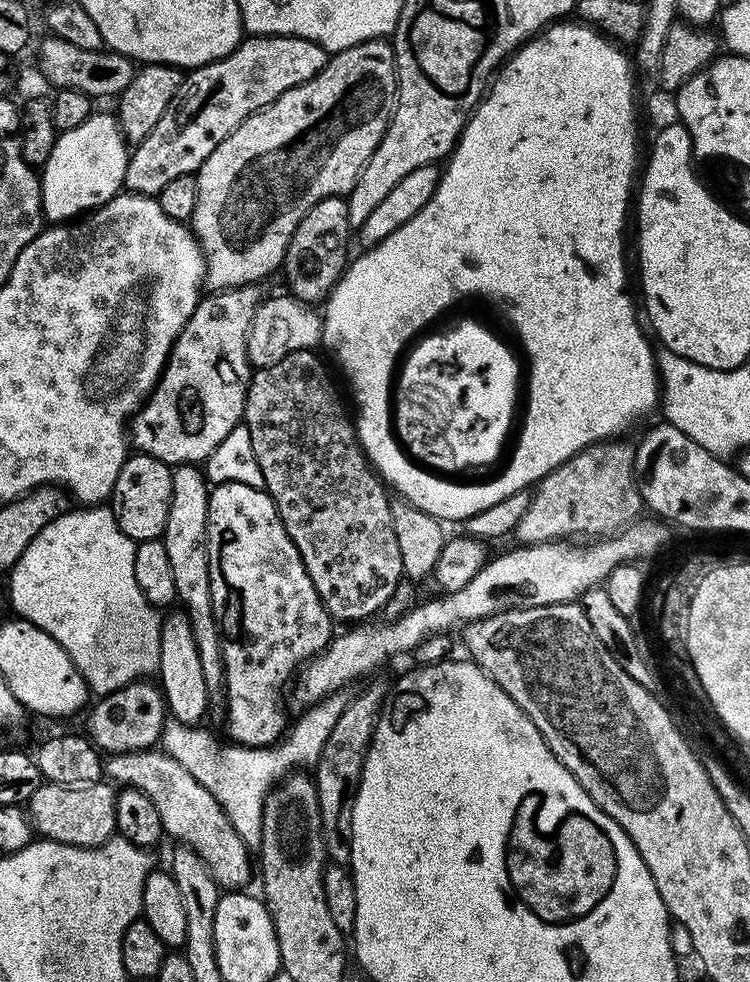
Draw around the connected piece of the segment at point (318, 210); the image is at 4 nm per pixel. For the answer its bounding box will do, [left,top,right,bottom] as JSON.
[282,196,350,306]

